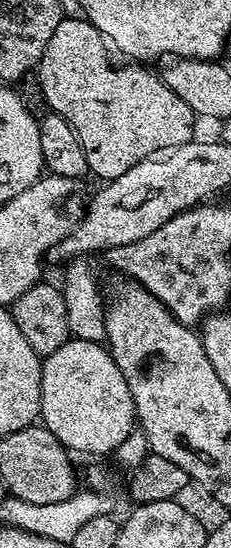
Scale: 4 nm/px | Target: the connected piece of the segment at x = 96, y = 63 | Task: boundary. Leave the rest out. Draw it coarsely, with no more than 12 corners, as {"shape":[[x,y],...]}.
{"shape":[[61,19],[38,73],[107,182],[190,142],[190,106]]}

